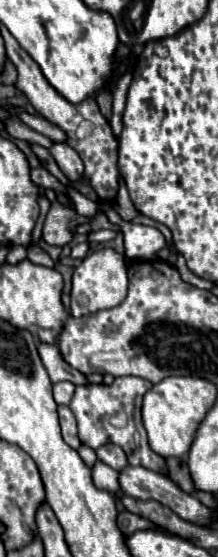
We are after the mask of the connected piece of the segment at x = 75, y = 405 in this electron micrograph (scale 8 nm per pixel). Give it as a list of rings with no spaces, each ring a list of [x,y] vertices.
[[[118,377],[114,385],[88,385],[88,387],[76,387],[76,393],[70,401],[70,409],[78,421],[78,437],[84,445],[98,449],[106,443],[120,445],[128,457],[130,465],[142,465],[146,469],[166,473],[166,463],[160,455],[152,453],[146,429],[142,425],[140,409],[142,409],[142,397],[152,387],[150,381],[140,377]]]

